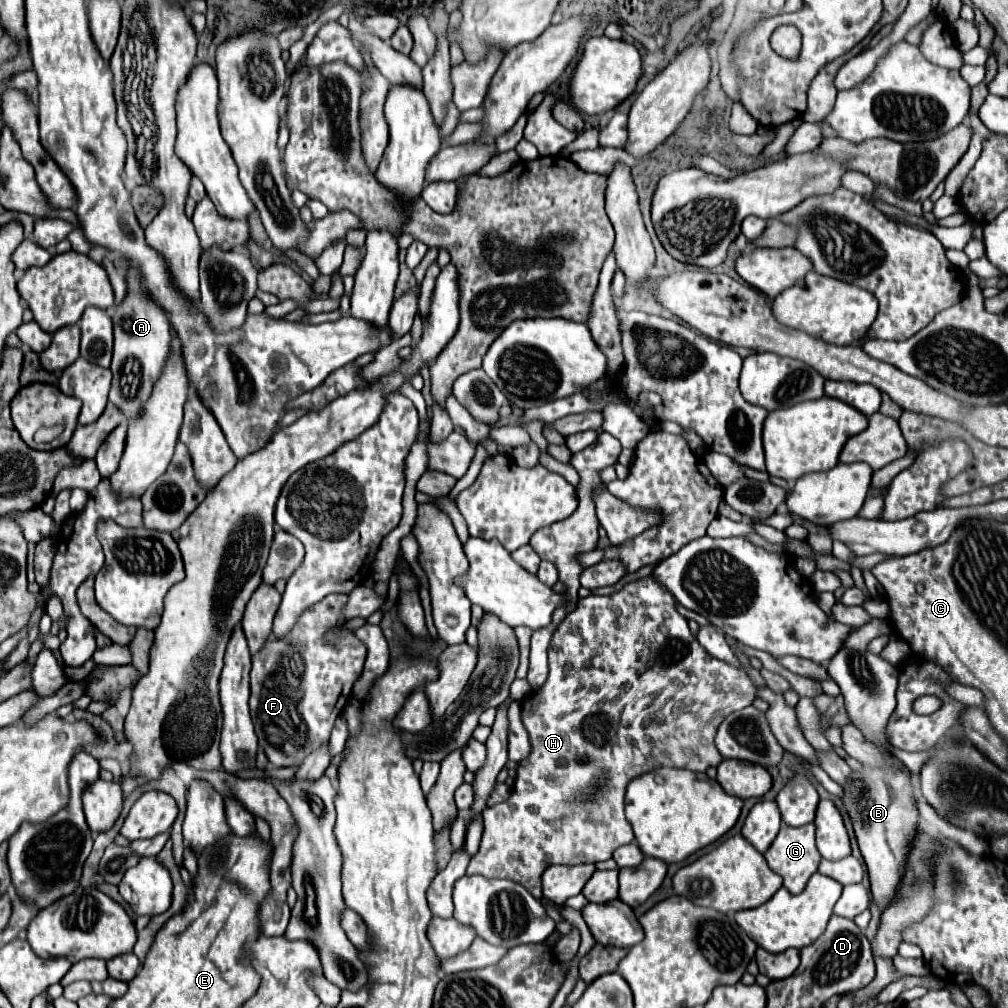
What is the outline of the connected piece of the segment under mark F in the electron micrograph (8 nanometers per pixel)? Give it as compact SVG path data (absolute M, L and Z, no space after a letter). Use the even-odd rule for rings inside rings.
M328 594L322 602L308 608L294 630L284 638L270 638L270 642L252 658L252 672L250 672L250 714L254 720L256 736L260 740L260 748L266 752L270 764L274 768L284 766L300 766L308 754L326 746L330 740L330 732L334 728L336 718L342 714L344 696L352 694L356 678L362 673L366 660L366 646L352 634L346 632L346 640L340 640L336 646L328 646L322 636L330 630L340 626L340 610L346 604L346 594Z

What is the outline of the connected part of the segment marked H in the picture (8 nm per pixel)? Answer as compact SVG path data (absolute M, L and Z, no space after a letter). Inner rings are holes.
M648 576L642 580L632 580L632 582L624 584L622 590L618 590L610 596L580 598L578 608L564 618L564 622L558 626L556 634L552 636L552 642L548 648L548 664L550 664L550 672L548 672L544 686L536 692L526 694L526 698L520 702L522 704L522 722L530 734L532 752L528 758L524 758L518 764L512 796L506 802L490 806L484 810L484 816L482 816L484 818L484 834L482 834L480 850L470 860L468 870L466 870L468 876L480 874L486 878L514 880L514 882L522 884L538 900L542 898L540 876L546 870L546 866L552 866L552 864L596 864L602 860L610 860L618 846L634 842L632 826L624 816L624 792L626 792L626 786L630 784L632 778L646 774L646 772L660 768L660 766L688 768L692 772L706 772L708 766L718 766L722 762L722 756L714 746L714 734L720 726L720 722L728 714L746 708L756 698L756 688L754 688L752 680L742 670L738 670L722 660L712 658L698 644L698 640L692 636L692 632L688 628L688 620L678 612L676 598L670 594L670 590L666 586L662 586L658 580L654 580L654 576Z

